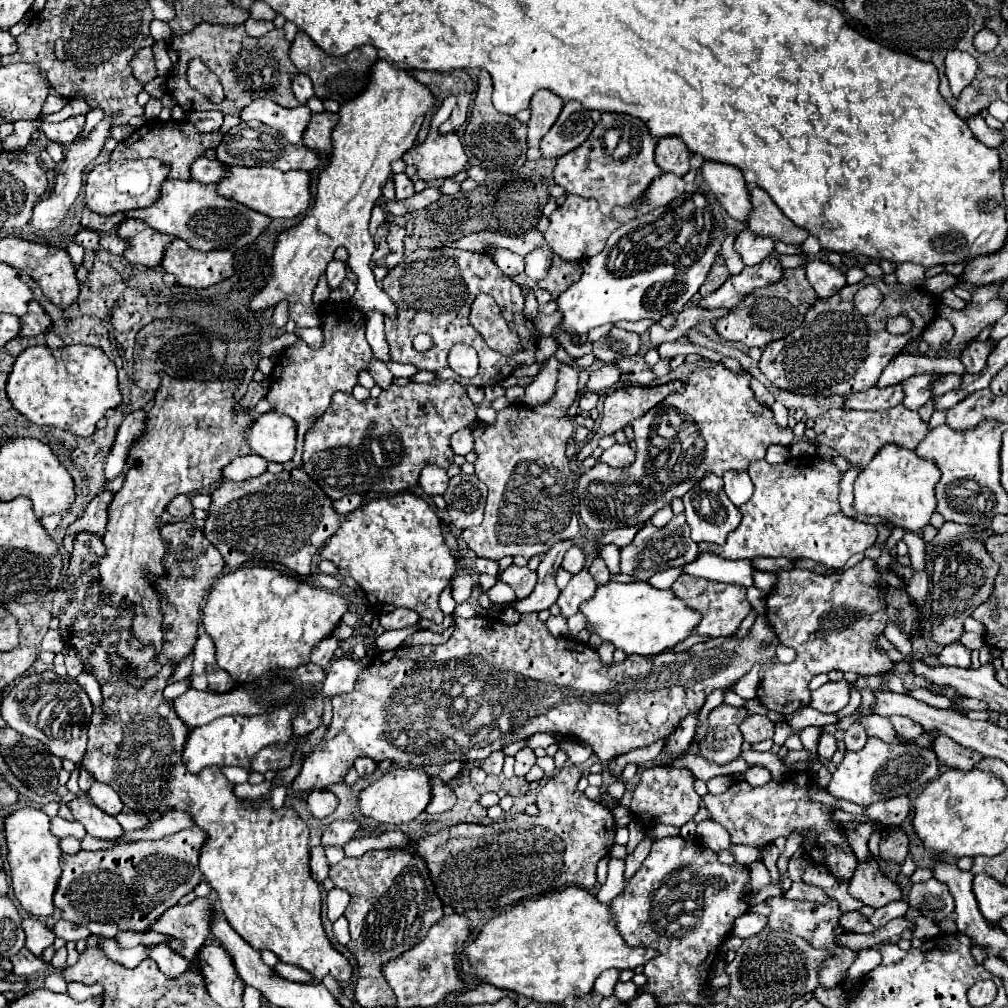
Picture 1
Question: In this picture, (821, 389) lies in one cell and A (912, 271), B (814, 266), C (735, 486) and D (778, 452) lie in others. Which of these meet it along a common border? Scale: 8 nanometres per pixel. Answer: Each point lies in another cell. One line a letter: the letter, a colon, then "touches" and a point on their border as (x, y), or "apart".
A: touches (909, 284)
B: touches (832, 294)
C: apart
D: apart

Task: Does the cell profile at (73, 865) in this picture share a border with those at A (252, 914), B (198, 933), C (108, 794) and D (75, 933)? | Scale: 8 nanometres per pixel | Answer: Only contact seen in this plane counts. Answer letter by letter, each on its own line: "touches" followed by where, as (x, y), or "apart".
A: touches (201, 847)
B: touches (162, 914)
C: apart
D: touches (78, 923)

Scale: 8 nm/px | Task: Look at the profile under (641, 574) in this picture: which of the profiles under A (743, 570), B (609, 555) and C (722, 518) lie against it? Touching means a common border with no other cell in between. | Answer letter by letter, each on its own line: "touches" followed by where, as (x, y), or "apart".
A: touches (690, 562)
B: touches (619, 561)
C: touches (689, 528)

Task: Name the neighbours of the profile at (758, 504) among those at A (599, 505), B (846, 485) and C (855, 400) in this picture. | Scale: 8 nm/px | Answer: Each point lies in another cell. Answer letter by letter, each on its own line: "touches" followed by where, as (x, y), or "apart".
A: touches (753, 461)
B: touches (839, 503)
C: apart

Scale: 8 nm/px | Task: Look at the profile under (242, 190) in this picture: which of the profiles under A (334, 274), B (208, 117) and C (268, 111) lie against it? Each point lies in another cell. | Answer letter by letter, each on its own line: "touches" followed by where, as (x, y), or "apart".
A: apart
B: apart
C: apart

